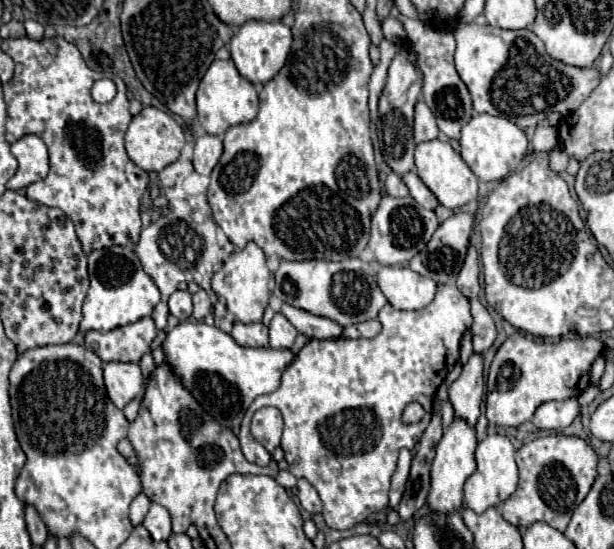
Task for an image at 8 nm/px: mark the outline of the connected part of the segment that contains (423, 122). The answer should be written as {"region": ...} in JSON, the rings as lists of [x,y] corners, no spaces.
{"region":[[[419,97],[417,105],[415,105],[413,131],[415,131],[415,143],[429,141],[429,139],[435,139],[439,135],[439,129],[435,125],[435,117],[433,117],[431,109],[427,109],[427,103],[423,101],[423,97]]]}

